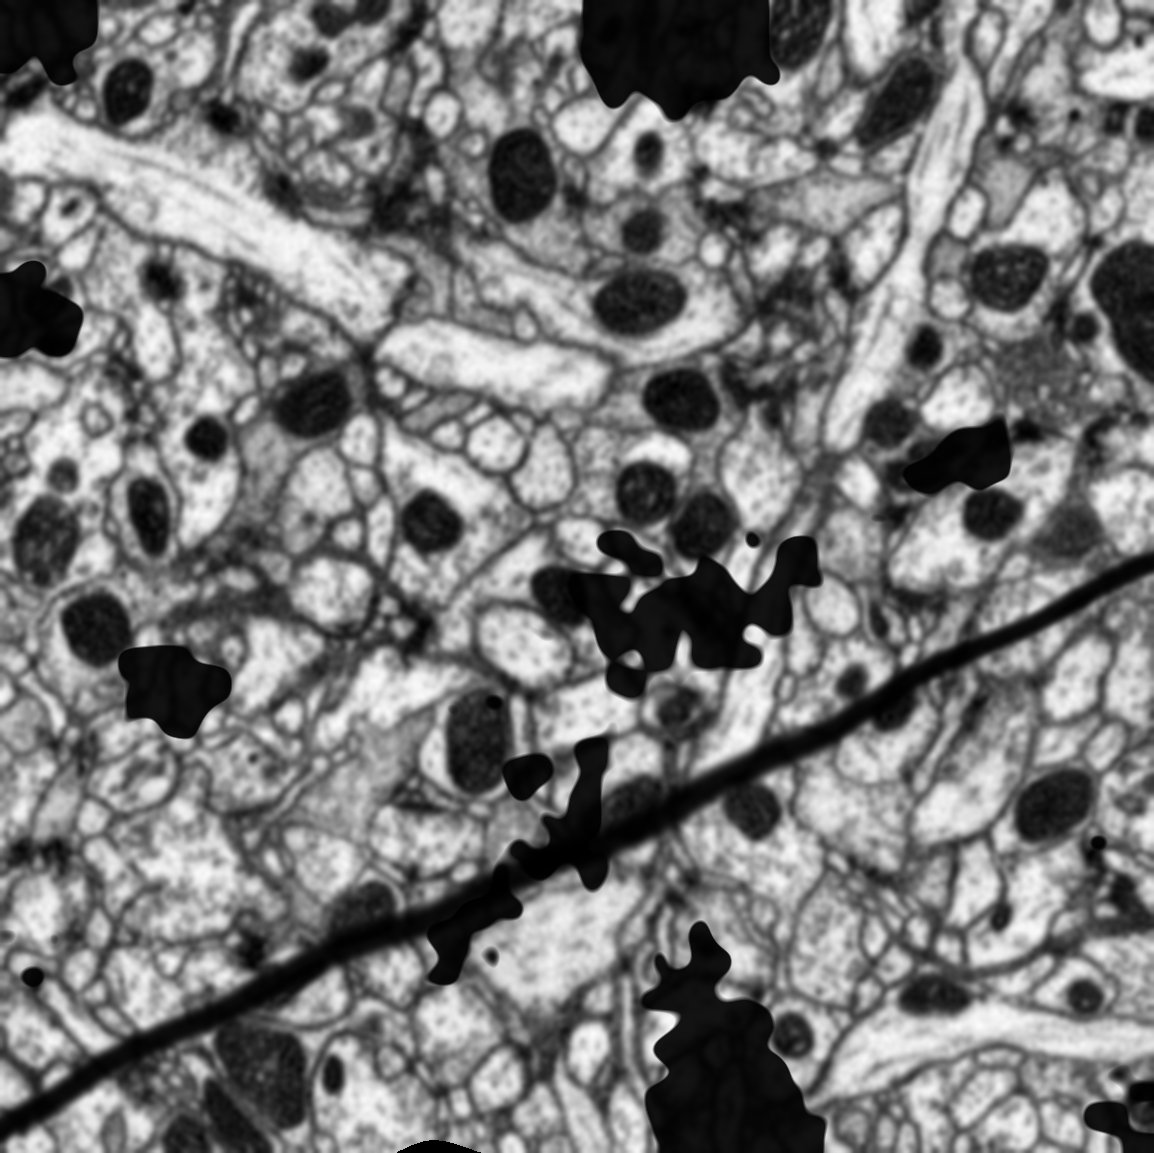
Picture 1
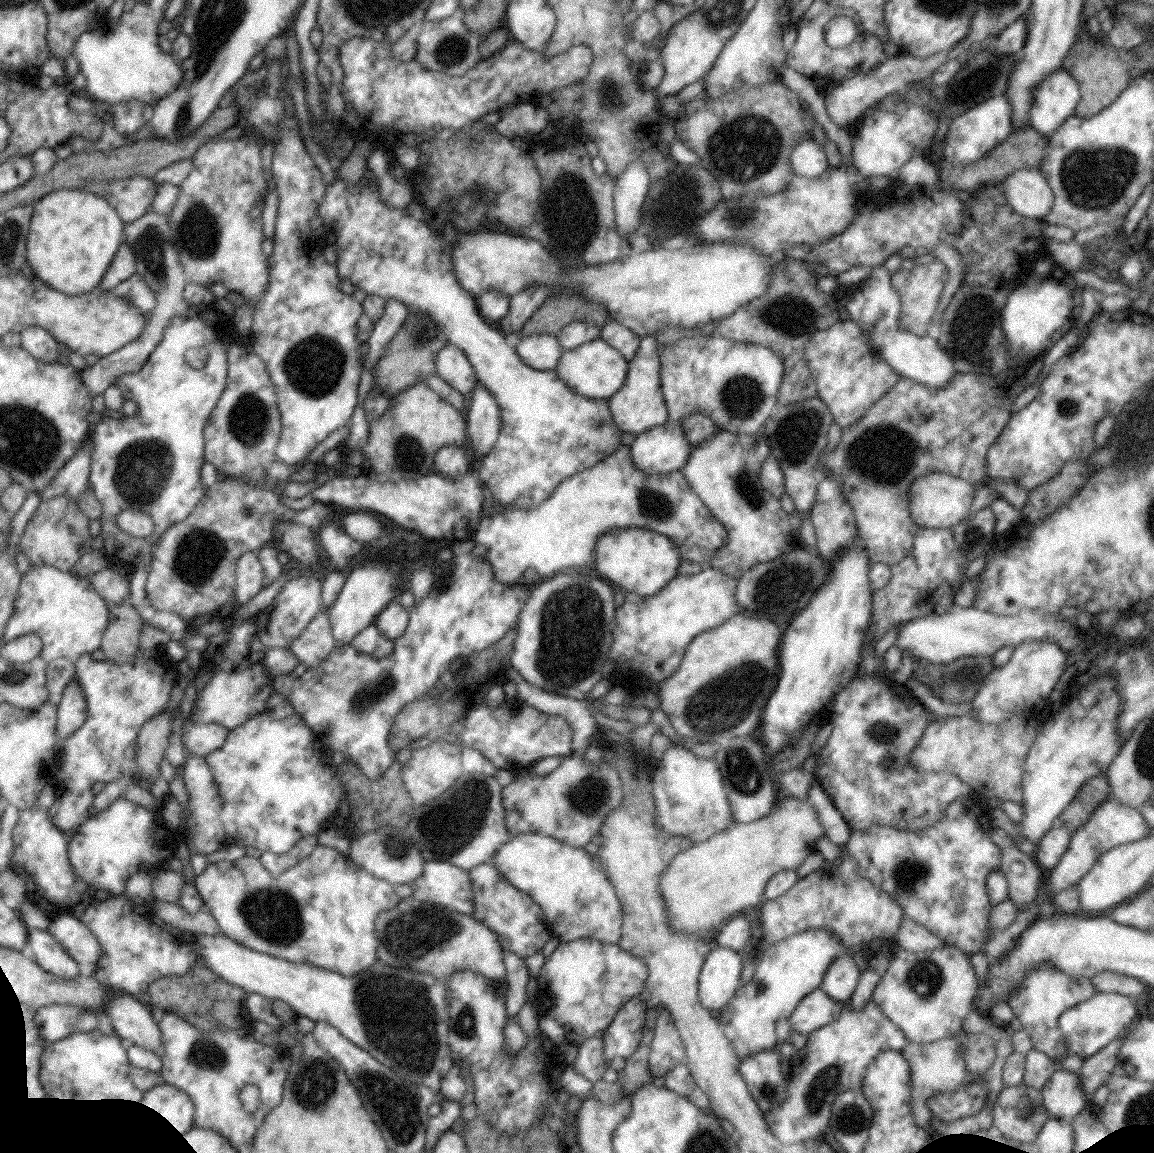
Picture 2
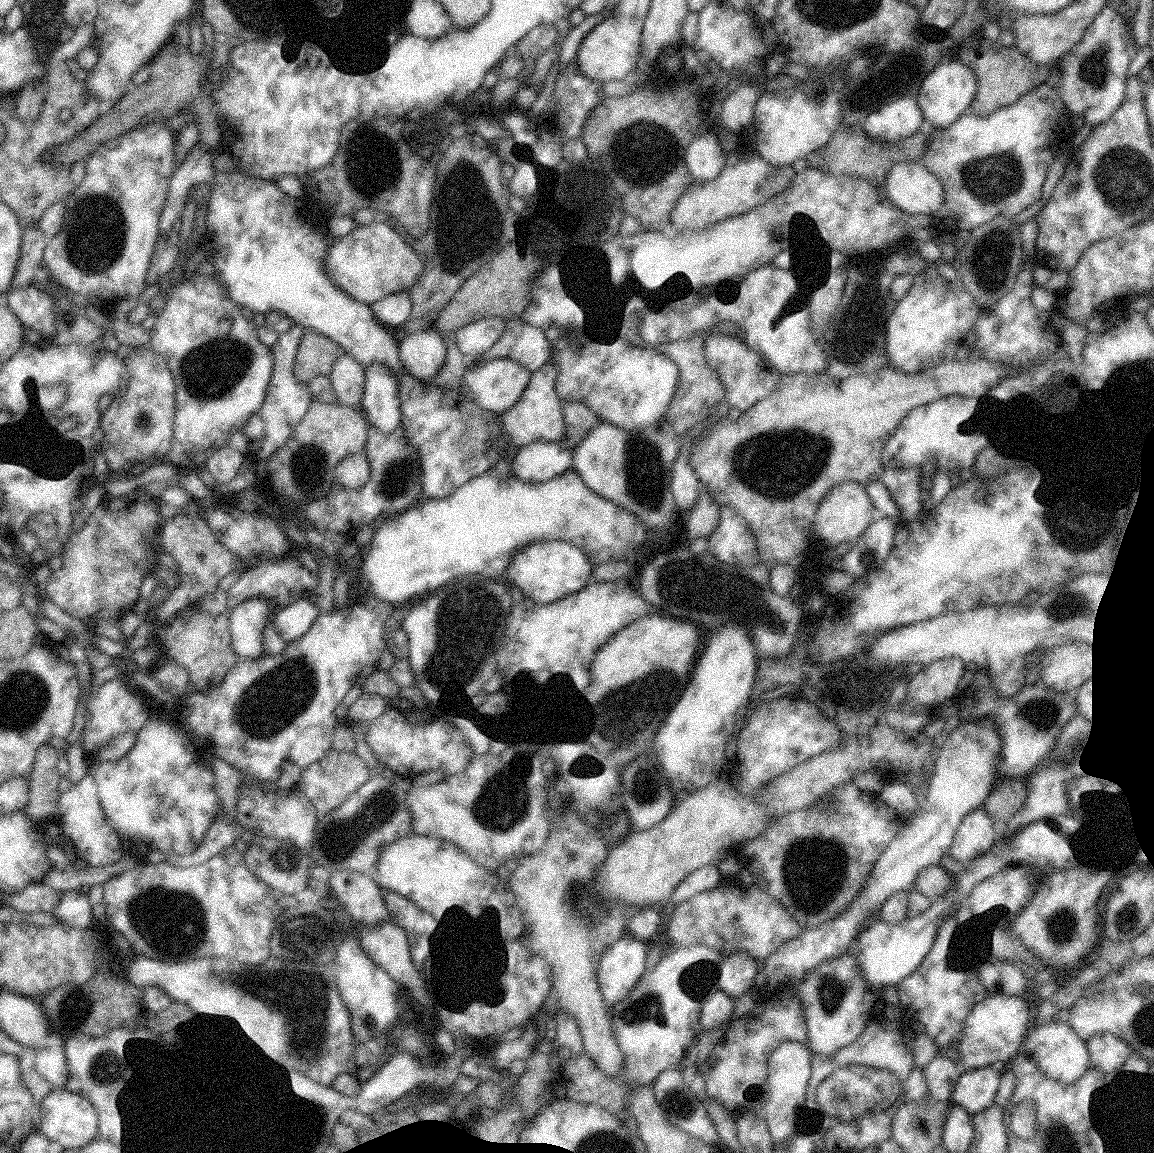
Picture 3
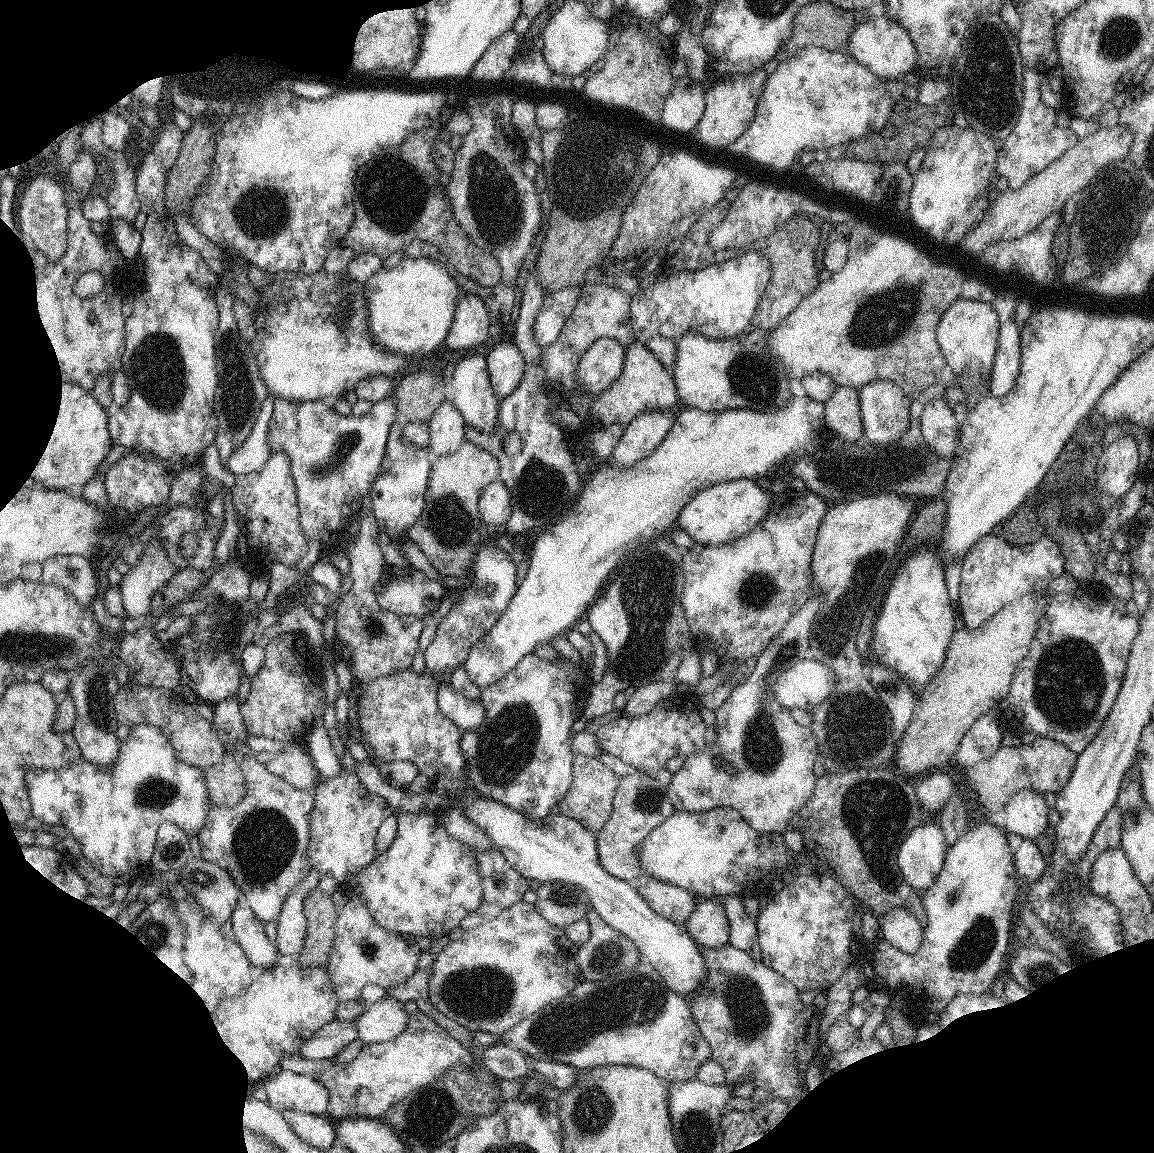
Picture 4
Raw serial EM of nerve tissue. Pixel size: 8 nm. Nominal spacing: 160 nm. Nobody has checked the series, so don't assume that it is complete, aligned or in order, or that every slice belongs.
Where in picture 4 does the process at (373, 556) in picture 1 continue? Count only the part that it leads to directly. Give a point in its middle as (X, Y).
(477, 400)

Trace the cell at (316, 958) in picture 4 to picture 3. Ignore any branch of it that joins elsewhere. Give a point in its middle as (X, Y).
(44, 785)

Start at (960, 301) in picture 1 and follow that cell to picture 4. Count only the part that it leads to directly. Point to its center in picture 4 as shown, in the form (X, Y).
(889, 50)

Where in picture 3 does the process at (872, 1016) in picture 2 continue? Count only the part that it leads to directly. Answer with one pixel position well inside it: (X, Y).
(736, 1072)

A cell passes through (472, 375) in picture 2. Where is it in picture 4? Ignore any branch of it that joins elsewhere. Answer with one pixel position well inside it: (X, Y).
(448, 428)

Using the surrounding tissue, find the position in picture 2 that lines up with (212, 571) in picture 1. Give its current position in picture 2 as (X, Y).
(320, 497)

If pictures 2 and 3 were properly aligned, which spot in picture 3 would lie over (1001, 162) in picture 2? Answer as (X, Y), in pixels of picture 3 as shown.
(901, 164)

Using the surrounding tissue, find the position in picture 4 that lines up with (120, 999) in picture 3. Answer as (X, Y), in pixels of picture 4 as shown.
(479, 1082)

